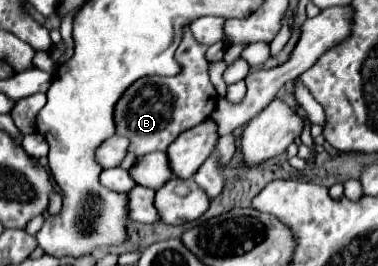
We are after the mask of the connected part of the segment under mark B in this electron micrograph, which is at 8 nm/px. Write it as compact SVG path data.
M185 28L183 44L179 44L175 52L175 60L179 62L181 72L171 78L141 78L139 82L129 86L127 94L123 94L119 106L115 106L115 124L117 134L131 138L131 154L143 156L155 150L167 150L181 132L201 124L205 118L211 116L217 104L217 92L207 74L209 62L205 60L205 50L207 46L197 44L189 28Z

